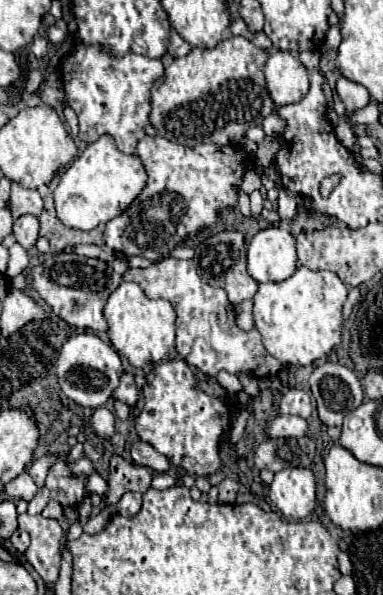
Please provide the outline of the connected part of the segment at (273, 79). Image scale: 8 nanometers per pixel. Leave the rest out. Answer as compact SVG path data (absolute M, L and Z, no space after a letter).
M286 51L270 53L264 65L264 73L268 93L276 105L298 103L298 99L302 99L310 87L306 67L298 57Z

